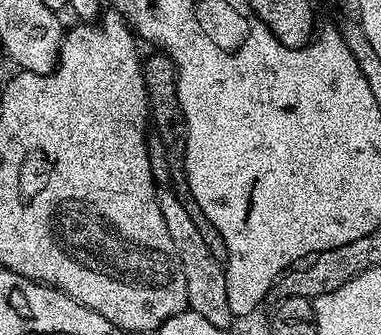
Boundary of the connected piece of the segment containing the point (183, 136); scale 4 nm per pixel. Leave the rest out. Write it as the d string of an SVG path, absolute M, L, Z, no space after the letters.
M152 51L152 54L143 58L144 62L144 82L148 91L148 105L150 108L150 125L155 136L160 137L166 147L166 155L170 165L171 184L170 187L178 195L186 211L190 214L190 219L198 226L202 239L206 239L206 247L210 247L210 255L214 259L223 262L228 256L226 243L222 235L203 214L202 209L196 203L194 197L190 195L189 183L185 175L184 152L186 151L186 139L188 138L188 128L182 115L182 103L178 103L178 75L174 63L168 56L159 51Z

